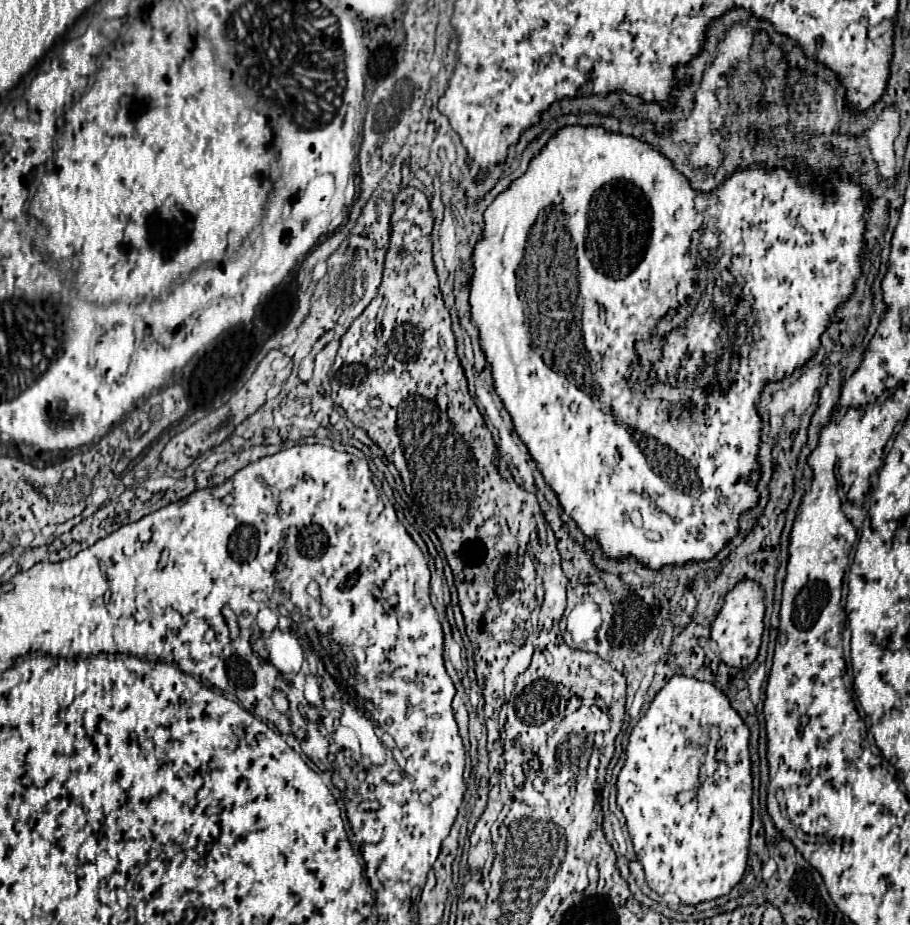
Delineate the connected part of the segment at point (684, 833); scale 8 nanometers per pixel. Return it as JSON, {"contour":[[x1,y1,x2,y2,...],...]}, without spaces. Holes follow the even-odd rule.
{"contour":[[672,677,654,697,646,715,636,723,628,741,628,757,618,775,618,807,626,817,626,827,634,843,636,857,646,873,648,887,658,893,676,893,684,905,698,905,704,901,728,895,742,879,748,861,750,821,752,821,752,775,750,775,750,729,732,709,730,701,712,683,696,681,694,677],[708,727,720,729,720,743,716,751,718,769,704,781,694,797,680,801,680,795,694,791,698,771,704,763]]}

